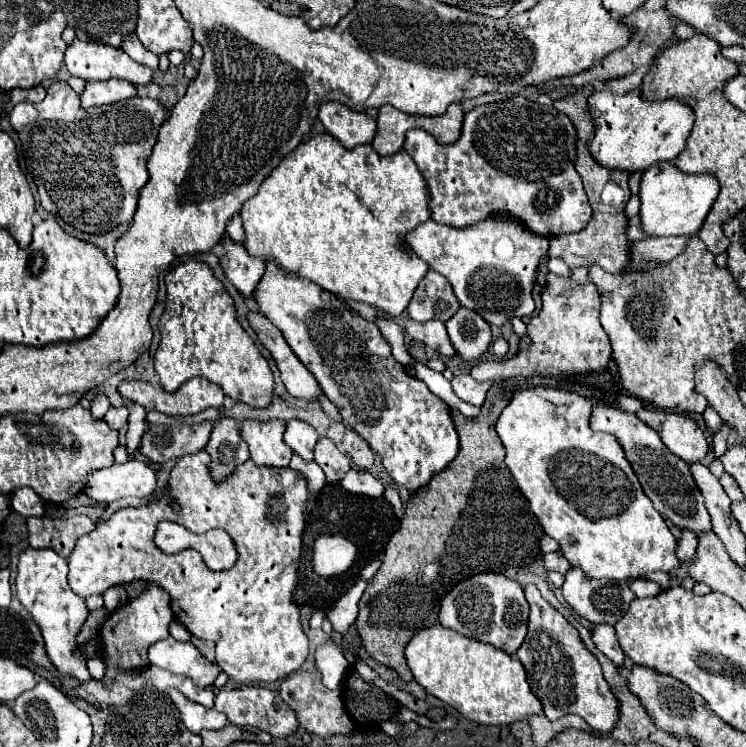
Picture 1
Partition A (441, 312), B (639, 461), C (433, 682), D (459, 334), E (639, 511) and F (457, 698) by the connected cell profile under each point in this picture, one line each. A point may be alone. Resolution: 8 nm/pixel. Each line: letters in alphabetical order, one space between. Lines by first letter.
A
B
C F
D
E

